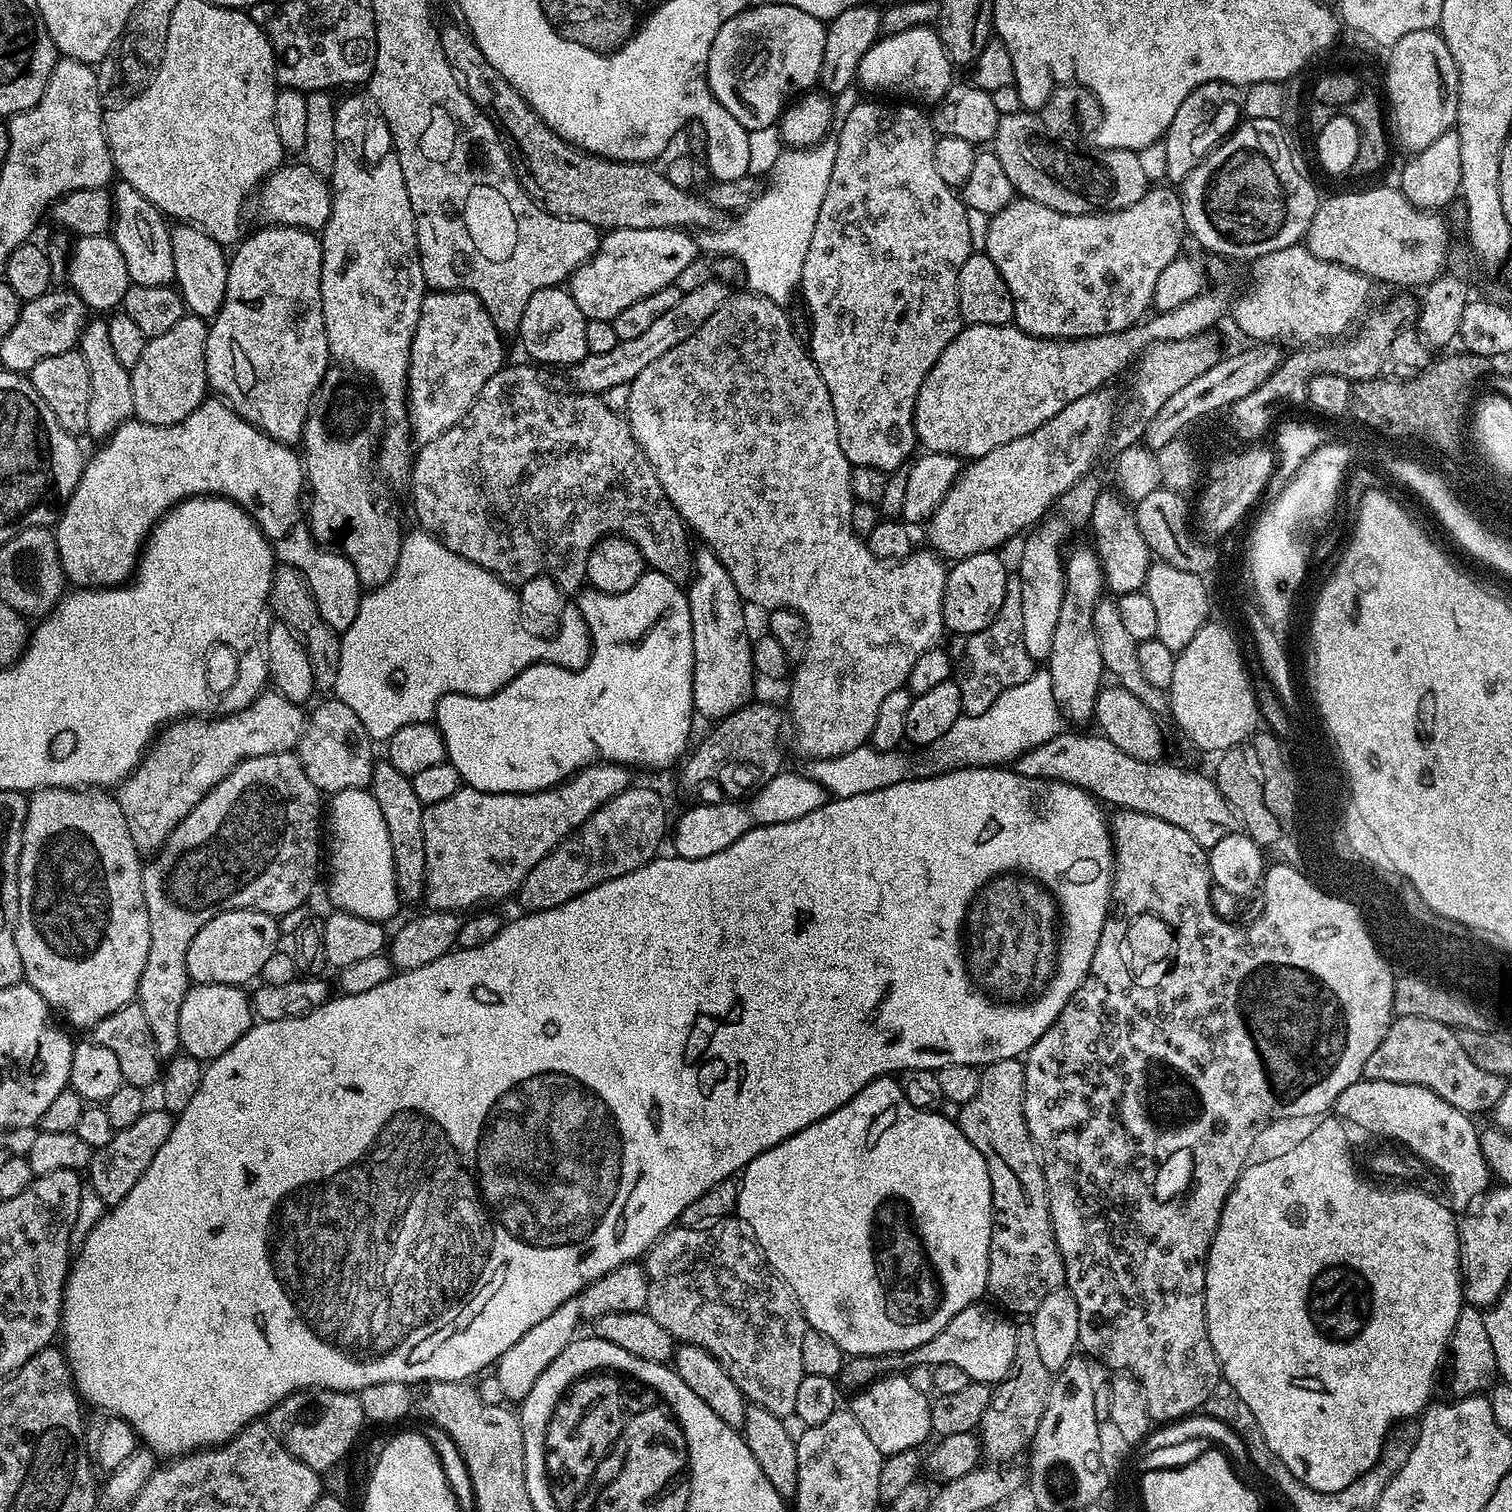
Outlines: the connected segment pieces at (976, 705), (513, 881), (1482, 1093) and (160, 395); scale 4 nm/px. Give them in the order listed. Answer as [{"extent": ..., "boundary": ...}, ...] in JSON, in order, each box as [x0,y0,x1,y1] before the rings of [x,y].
[{"extent":[947,575,1034,716],"boundary":[[[1009,575],[1006,582],[1006,598],[1002,598],[1002,610],[980,632],[971,632],[968,636],[957,635],[953,644],[947,645],[948,655],[952,658],[952,671],[962,694],[962,713],[966,716],[986,714],[990,706],[1010,686],[1026,682],[1034,671],[1034,662],[1026,650],[1022,638],[1022,582],[1019,575]]]},{"extent":[422,762,634,913],"boundary":[[[601,762],[592,764],[589,768],[583,768],[581,772],[576,773],[567,782],[557,784],[555,788],[550,788],[543,792],[483,792],[477,788],[462,786],[457,792],[450,794],[450,798],[442,798],[442,802],[434,802],[427,805],[424,809],[424,817],[422,818],[422,834],[426,838],[426,886],[424,888],[424,900],[427,907],[438,912],[459,913],[461,911],[460,908],[472,910],[477,906],[487,905],[484,904],[487,900],[504,900],[507,896],[515,897],[520,891],[526,874],[530,874],[530,870],[534,870],[534,866],[538,866],[538,862],[542,862],[542,858],[546,858],[548,852],[553,852],[569,834],[580,828],[586,822],[586,818],[590,818],[590,814],[594,814],[594,810],[598,810],[606,802],[610,802],[610,798],[622,794],[622,790],[633,787],[634,780],[632,780],[632,776],[628,772],[631,771],[625,765]]]},{"extent":[1363,1016,1506,1114],"boundary":[[[1409,1016],[1393,1019],[1382,1042],[1378,1042],[1378,1050],[1366,1058],[1363,1079],[1426,1086],[1450,1106],[1469,1114],[1491,1113],[1502,1098],[1506,1083],[1505,1077],[1490,1074],[1470,1062],[1470,1054],[1462,1050],[1462,1042],[1458,1042],[1453,1029],[1442,1026],[1442,1022],[1430,1022],[1430,1018]]]},{"extent":[130,314,209,424],"boundary":[[[185,314],[178,326],[170,326],[166,334],[149,339],[142,358],[130,370],[134,390],[135,419],[144,424],[177,424],[182,422],[199,405],[209,391],[206,374],[206,338],[208,324],[199,316]]]}]

